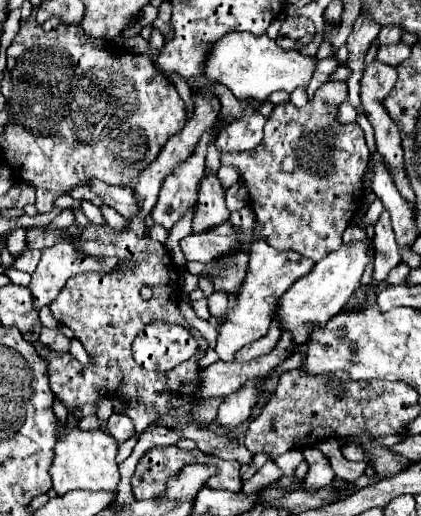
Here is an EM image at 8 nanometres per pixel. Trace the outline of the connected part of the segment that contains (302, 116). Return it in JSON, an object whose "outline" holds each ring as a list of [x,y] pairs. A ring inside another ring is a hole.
{"outline":[[[325,82],[317,90],[315,100],[309,100],[303,108],[297,108],[291,102],[277,104],[265,124],[263,142],[255,150],[221,154],[221,164],[237,166],[241,170],[241,182],[249,188],[249,206],[257,216],[255,236],[267,238],[267,242],[277,250],[295,250],[319,262],[329,252],[341,246],[343,232],[353,222],[353,216],[359,208],[359,198],[363,196],[361,182],[369,164],[369,148],[359,124],[341,126],[336,121],[338,107],[347,98],[348,88],[345,82]],[[334,126],[339,126],[335,142]]]}

